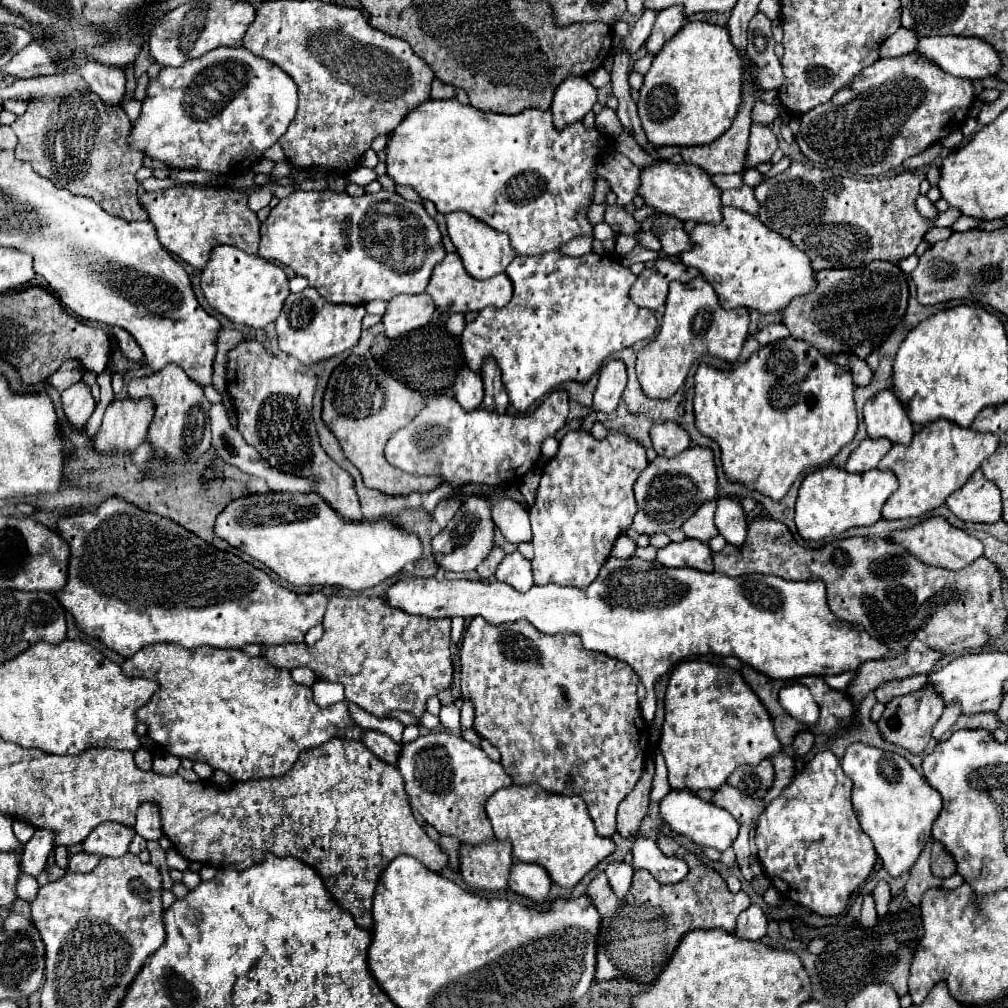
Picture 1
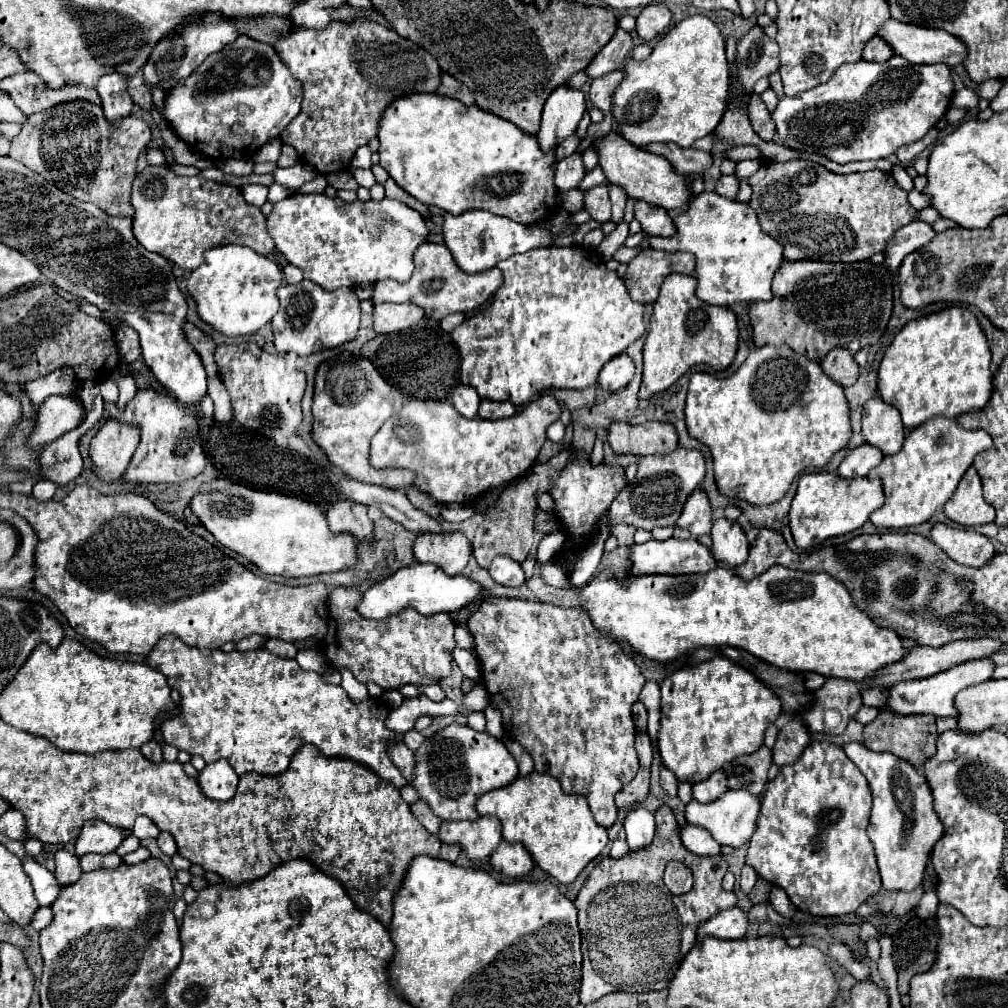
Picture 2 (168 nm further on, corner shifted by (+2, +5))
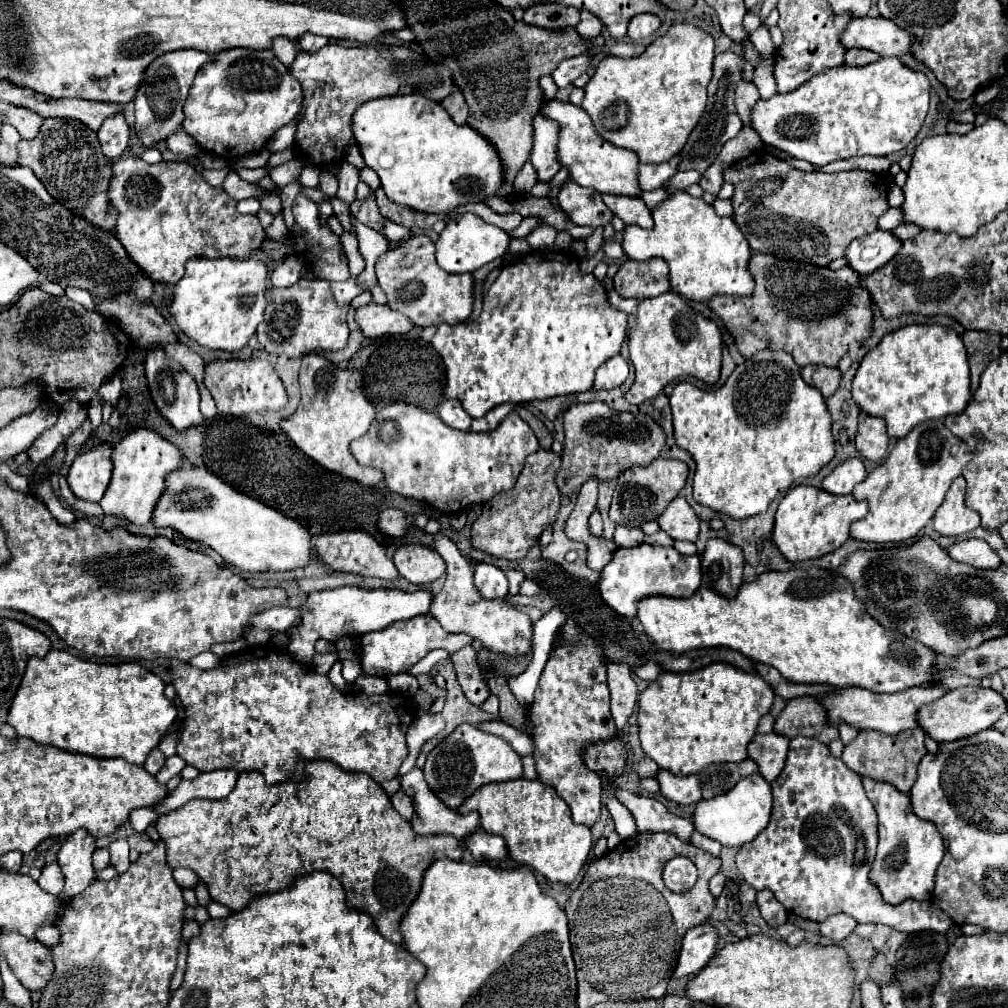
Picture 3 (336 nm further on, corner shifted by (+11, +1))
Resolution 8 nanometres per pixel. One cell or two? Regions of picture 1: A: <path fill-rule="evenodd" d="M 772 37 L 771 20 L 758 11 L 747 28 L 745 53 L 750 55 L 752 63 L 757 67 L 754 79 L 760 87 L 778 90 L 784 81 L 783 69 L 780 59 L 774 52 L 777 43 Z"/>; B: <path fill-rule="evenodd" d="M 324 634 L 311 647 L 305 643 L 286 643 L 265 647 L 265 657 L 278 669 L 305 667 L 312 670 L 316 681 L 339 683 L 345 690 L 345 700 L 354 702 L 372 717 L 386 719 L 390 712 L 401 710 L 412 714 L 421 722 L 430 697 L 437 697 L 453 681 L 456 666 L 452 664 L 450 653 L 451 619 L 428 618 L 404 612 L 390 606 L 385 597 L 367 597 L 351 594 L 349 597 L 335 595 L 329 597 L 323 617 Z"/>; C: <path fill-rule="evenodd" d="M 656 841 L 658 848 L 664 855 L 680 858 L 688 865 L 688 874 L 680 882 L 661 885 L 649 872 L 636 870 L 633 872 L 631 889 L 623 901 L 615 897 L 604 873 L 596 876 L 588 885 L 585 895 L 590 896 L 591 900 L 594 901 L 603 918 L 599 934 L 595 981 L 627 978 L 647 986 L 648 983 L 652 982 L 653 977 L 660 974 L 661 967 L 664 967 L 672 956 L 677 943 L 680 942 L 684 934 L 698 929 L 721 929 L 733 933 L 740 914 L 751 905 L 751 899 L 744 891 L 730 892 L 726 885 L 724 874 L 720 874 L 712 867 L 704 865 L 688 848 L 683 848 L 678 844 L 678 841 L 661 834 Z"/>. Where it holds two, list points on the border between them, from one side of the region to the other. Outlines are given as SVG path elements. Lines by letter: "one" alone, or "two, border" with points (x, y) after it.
A: one
B: one
C: one

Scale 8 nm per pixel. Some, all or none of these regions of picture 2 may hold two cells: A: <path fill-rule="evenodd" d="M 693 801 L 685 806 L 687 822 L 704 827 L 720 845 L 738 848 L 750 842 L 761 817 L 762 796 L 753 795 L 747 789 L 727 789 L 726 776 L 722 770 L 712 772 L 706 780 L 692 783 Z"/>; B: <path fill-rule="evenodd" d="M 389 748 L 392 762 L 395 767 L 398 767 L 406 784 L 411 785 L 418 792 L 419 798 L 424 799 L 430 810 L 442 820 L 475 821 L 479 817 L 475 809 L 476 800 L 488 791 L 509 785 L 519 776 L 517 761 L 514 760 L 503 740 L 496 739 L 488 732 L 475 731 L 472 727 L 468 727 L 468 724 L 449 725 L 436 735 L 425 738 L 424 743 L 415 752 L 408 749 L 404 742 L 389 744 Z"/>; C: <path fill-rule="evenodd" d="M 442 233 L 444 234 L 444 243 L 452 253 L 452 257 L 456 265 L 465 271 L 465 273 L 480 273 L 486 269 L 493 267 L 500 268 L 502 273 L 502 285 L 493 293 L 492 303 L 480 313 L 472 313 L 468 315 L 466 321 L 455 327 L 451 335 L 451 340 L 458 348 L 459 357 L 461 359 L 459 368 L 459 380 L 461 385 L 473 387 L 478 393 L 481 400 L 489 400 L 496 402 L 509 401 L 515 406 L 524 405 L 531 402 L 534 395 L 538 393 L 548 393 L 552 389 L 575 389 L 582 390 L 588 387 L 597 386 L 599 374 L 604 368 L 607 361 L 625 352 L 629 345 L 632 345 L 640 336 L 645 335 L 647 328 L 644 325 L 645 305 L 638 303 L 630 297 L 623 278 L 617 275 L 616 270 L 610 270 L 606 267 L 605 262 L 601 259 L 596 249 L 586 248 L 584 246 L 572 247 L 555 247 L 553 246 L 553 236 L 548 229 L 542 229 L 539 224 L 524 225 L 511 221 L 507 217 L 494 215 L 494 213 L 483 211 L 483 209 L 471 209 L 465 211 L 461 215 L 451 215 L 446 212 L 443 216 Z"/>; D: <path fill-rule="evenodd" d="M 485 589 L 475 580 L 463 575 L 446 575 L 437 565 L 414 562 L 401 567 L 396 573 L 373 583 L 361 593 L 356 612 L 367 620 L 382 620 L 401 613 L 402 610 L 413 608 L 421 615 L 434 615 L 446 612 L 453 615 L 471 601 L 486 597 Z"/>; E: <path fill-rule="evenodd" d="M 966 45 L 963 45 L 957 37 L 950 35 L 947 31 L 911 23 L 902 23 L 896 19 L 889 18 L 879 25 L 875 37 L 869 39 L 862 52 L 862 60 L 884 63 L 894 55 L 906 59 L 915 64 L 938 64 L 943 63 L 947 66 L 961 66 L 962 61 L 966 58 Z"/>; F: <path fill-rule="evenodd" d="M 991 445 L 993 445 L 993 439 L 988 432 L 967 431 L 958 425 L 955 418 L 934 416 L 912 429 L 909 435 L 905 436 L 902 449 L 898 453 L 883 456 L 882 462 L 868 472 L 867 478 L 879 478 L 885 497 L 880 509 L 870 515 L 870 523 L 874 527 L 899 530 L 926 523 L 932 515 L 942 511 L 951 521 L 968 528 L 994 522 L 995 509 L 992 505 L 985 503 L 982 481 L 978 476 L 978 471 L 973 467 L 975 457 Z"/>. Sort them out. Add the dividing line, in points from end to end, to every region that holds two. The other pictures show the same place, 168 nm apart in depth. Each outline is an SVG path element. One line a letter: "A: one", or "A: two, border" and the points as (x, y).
A: two, border (729, 790), (709, 802), (693, 800)
B: two, border (415, 752), (414, 778), (411, 784)
C: two, border (551, 245), (541, 244), (538, 247), (530, 248), (502, 259), (497, 265)
D: one
E: two, border (875, 36), (882, 39), (894, 54)
F: two, border (972, 466), (961, 476), (955, 491), (944, 503), (943, 510)

